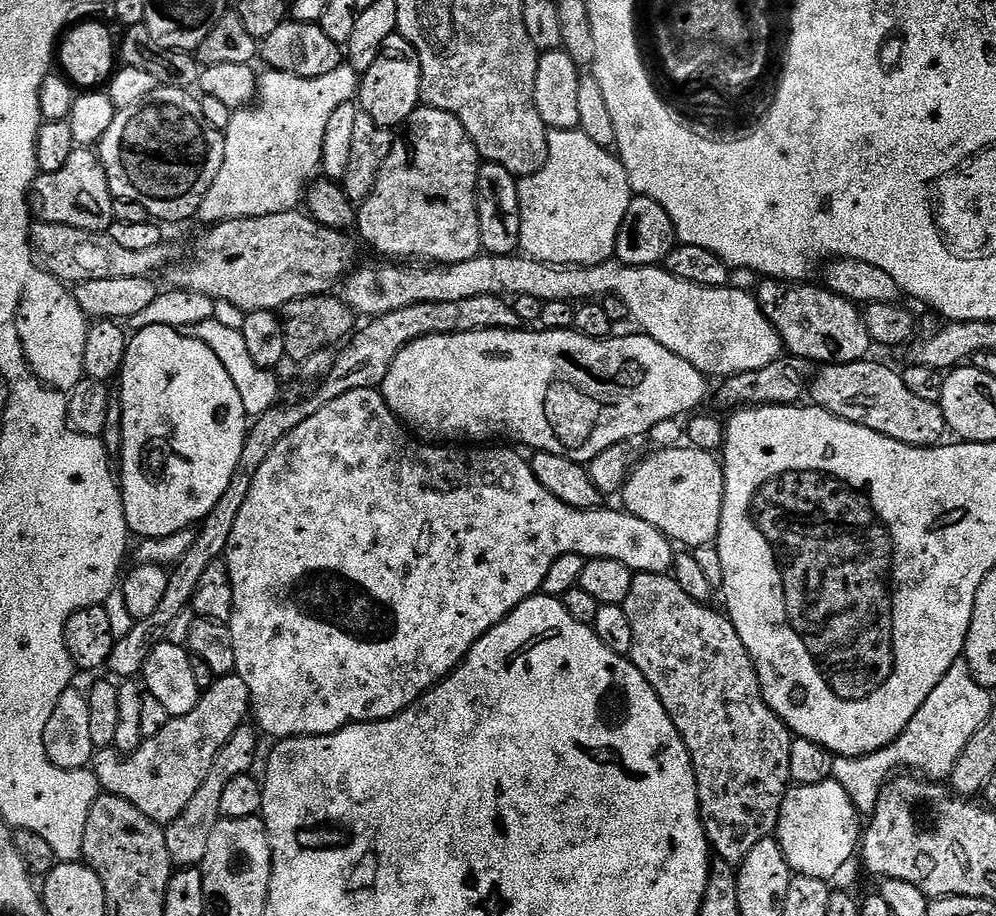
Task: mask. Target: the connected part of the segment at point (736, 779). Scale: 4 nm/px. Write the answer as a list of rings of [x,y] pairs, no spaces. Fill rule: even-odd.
[[[637,572],[633,575],[630,582],[630,594],[626,594],[626,602],[623,606],[626,610],[626,618],[630,618],[630,630],[634,630],[634,646],[630,653],[631,662],[640,671],[642,678],[646,678],[646,682],[650,682],[654,694],[658,694],[658,698],[662,702],[662,706],[666,706],[666,714],[670,714],[670,722],[674,722],[678,734],[682,734],[682,738],[686,742],[686,750],[690,754],[696,775],[700,821],[711,851],[719,859],[730,862],[733,866],[738,866],[746,858],[746,854],[750,854],[750,850],[754,850],[754,846],[758,846],[758,842],[769,839],[776,831],[780,807],[792,780],[790,750],[794,739],[793,733],[789,732],[784,722],[777,718],[774,710],[770,710],[770,706],[764,701],[754,662],[750,658],[746,646],[742,646],[742,638],[738,638],[738,630],[734,630],[731,620],[723,611],[715,612],[708,604],[694,602],[694,598],[690,598],[690,594],[683,592],[682,586],[678,586],[678,582],[672,579],[671,575],[659,576],[649,572]]]

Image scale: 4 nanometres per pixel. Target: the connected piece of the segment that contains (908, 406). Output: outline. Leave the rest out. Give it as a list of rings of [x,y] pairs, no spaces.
[[[872,358],[849,364],[823,365],[813,375],[810,400],[815,407],[824,408],[846,422],[866,426],[866,430],[874,430],[886,438],[894,438],[915,448],[939,445],[946,436],[944,415],[939,404],[917,398],[906,387],[899,371],[895,372],[884,364],[875,364]]]

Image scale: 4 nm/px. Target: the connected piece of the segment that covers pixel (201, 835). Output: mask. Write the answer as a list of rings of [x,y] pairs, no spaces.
[[[242,726],[230,734],[226,746],[220,748],[214,766],[210,766],[210,774],[206,774],[206,782],[198,786],[198,794],[194,794],[194,798],[186,802],[186,810],[182,810],[182,814],[178,814],[178,818],[174,818],[174,822],[164,828],[166,850],[170,852],[170,858],[177,869],[199,866],[206,854],[206,842],[210,842],[210,830],[214,830],[216,821],[221,819],[222,790],[226,788],[226,782],[253,771],[258,732],[255,727],[248,727]]]

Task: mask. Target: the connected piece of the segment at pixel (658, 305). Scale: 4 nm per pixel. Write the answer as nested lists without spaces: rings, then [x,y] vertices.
[[[481,254],[466,262],[439,266],[399,268],[396,262],[368,264],[349,271],[343,281],[342,299],[353,312],[364,318],[385,316],[394,310],[422,302],[462,302],[462,298],[499,296],[515,298],[530,294],[539,300],[592,302],[605,296],[617,296],[626,302],[626,310],[643,335],[666,346],[670,354],[686,358],[705,377],[737,376],[746,370],[762,370],[782,354],[778,330],[762,314],[752,292],[731,286],[711,288],[686,282],[670,274],[663,266],[630,268],[615,259],[603,264],[555,264],[533,260],[524,254],[490,256]]]

